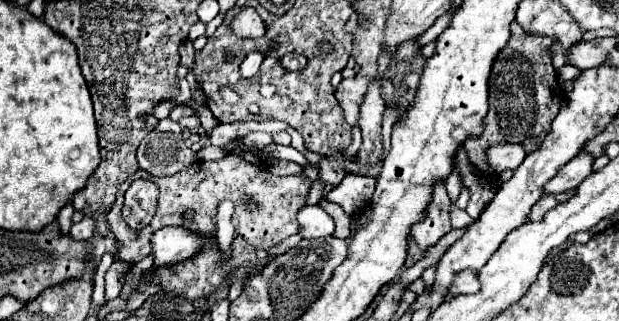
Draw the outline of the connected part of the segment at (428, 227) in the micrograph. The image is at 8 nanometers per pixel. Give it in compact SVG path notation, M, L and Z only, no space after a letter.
M444 183L434 185L434 199L430 203L430 211L426 211L426 219L414 225L412 237L416 239L422 251L428 251L436 245L452 227L450 227L450 199L444 189Z

